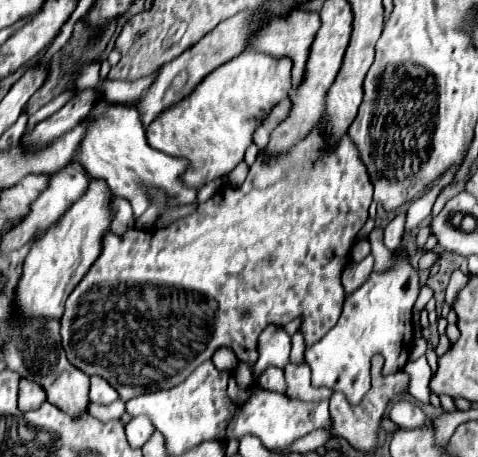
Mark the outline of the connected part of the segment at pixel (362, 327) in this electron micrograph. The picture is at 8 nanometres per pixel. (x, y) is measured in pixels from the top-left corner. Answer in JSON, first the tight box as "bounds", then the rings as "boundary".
{"bounds":[305,250,419,404],"boundary":[[[403,250],[395,252],[395,266],[385,274],[371,274],[369,280],[355,290],[343,304],[337,324],[313,346],[305,350],[305,362],[311,368],[313,384],[343,392],[349,404],[359,404],[371,388],[369,366],[375,354],[385,358],[383,376],[403,370],[413,348],[413,322],[411,308],[419,294],[417,270],[409,264]]]}

